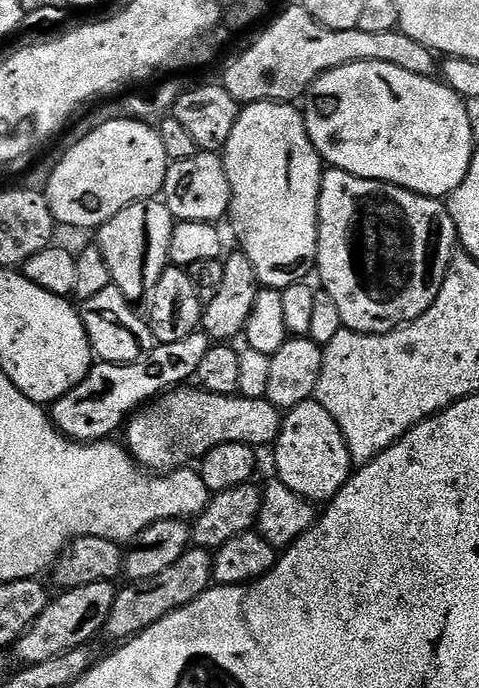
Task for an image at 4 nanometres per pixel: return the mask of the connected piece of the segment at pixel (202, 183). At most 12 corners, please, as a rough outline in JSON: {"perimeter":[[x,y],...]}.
{"perimeter":[[223,155],[169,163],[162,199],[176,222],[216,224],[232,201]]}

